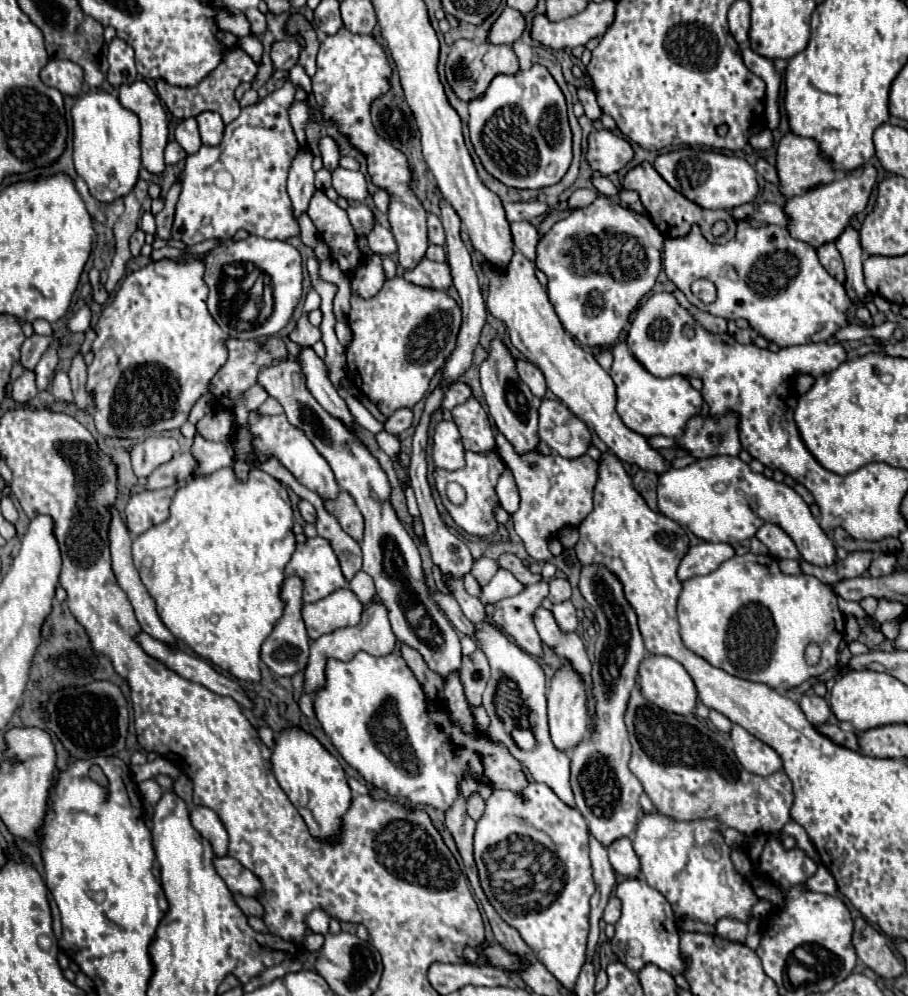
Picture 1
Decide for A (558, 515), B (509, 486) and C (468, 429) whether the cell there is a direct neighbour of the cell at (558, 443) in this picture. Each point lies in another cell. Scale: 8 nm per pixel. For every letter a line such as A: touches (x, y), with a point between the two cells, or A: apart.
A: touches (566, 457)
B: apart
C: apart

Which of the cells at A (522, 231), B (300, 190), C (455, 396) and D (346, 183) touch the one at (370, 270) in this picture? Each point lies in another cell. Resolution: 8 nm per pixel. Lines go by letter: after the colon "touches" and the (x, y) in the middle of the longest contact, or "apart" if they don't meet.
A: apart
B: apart
C: apart
D: apart

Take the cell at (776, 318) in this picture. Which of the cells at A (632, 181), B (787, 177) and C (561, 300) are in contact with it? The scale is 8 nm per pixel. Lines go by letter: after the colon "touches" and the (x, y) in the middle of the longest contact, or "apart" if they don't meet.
A: touches (716, 242)
B: apart
C: touches (661, 253)

